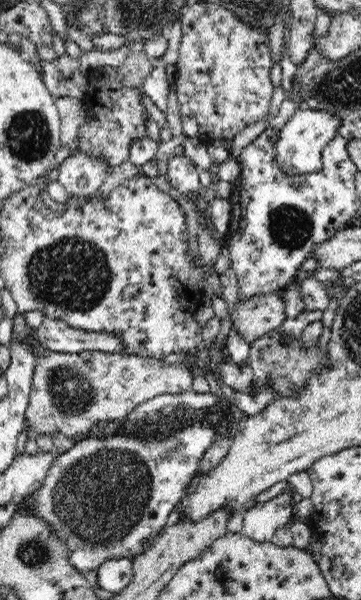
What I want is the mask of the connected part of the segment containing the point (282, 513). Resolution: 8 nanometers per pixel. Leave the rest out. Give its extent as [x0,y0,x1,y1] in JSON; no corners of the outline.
[242,488,295,542]

